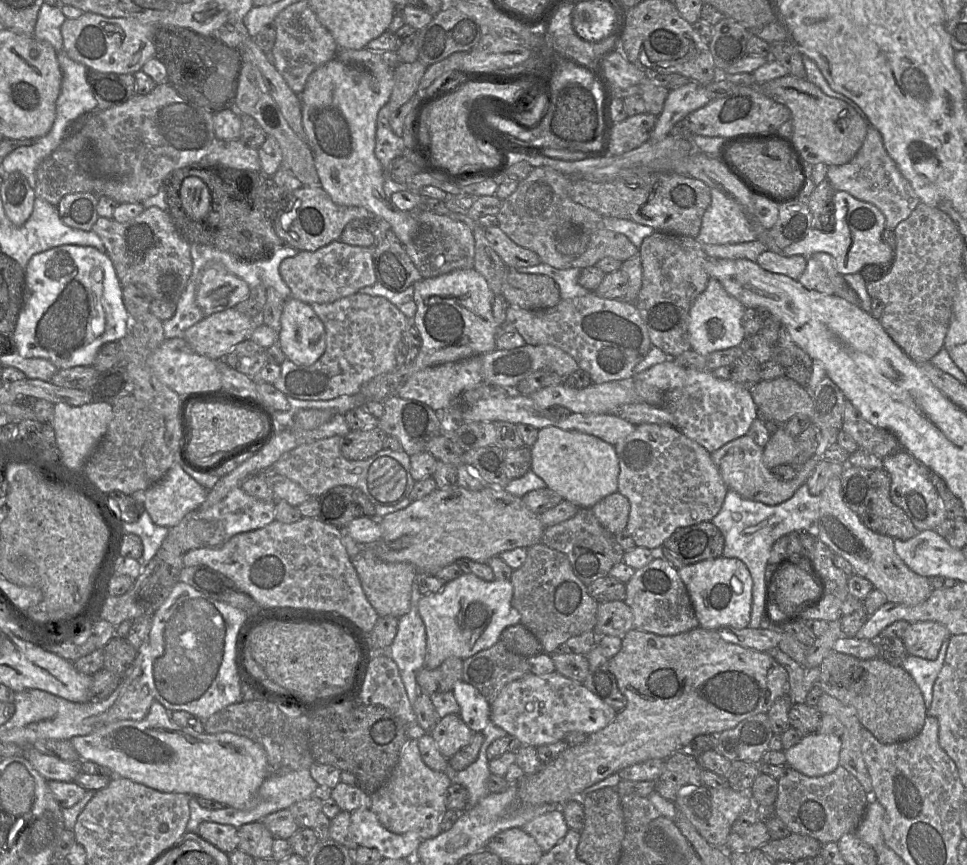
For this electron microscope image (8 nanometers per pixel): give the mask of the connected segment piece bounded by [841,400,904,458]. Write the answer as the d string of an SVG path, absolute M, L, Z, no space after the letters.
M848 400L844 406L841 430L849 434L858 444L858 447L880 458L904 450L892 432L870 424Z

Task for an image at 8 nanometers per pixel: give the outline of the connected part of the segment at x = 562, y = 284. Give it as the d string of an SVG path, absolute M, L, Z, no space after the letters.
M540 262L536 266L516 267L515 269L520 273L544 274L552 278L559 288L561 300L585 296L590 292L578 283L581 270L578 268L556 269Z

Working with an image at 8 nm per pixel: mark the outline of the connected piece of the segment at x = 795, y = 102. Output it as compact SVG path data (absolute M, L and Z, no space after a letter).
M787 74L762 84L752 85L765 96L786 106L791 113L792 139L805 162L842 165L849 162L861 148L869 124L846 102L826 95L806 78Z

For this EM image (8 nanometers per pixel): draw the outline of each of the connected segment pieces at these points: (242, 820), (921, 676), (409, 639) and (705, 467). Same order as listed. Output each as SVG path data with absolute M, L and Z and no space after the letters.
M301 769L287 774L268 776L255 794L254 807L247 810L240 810L233 807L225 807L217 810L206 809L199 805L196 797L191 797L189 801L190 818L186 830L198 830L198 826L204 821L230 824L236 828L250 822L259 822L270 813L281 809L288 809L288 807L296 802L310 799L313 797L317 786L318 784L312 778L309 769Z
M949 638L945 639L934 660L927 660L917 656L908 655L899 665L908 672L918 685L925 702L927 716L933 700L933 686L943 667Z
M421 571L417 572L412 584L410 610L398 619L397 633L388 648L388 655L397 665L412 706L420 694L416 675L424 667L426 654L426 630L418 611L418 602L423 596L419 586L429 575Z
M640 424L614 447L619 460L617 491L630 502L626 530L635 546L662 546L677 529L711 521L721 510L728 488L711 453L676 427Z

